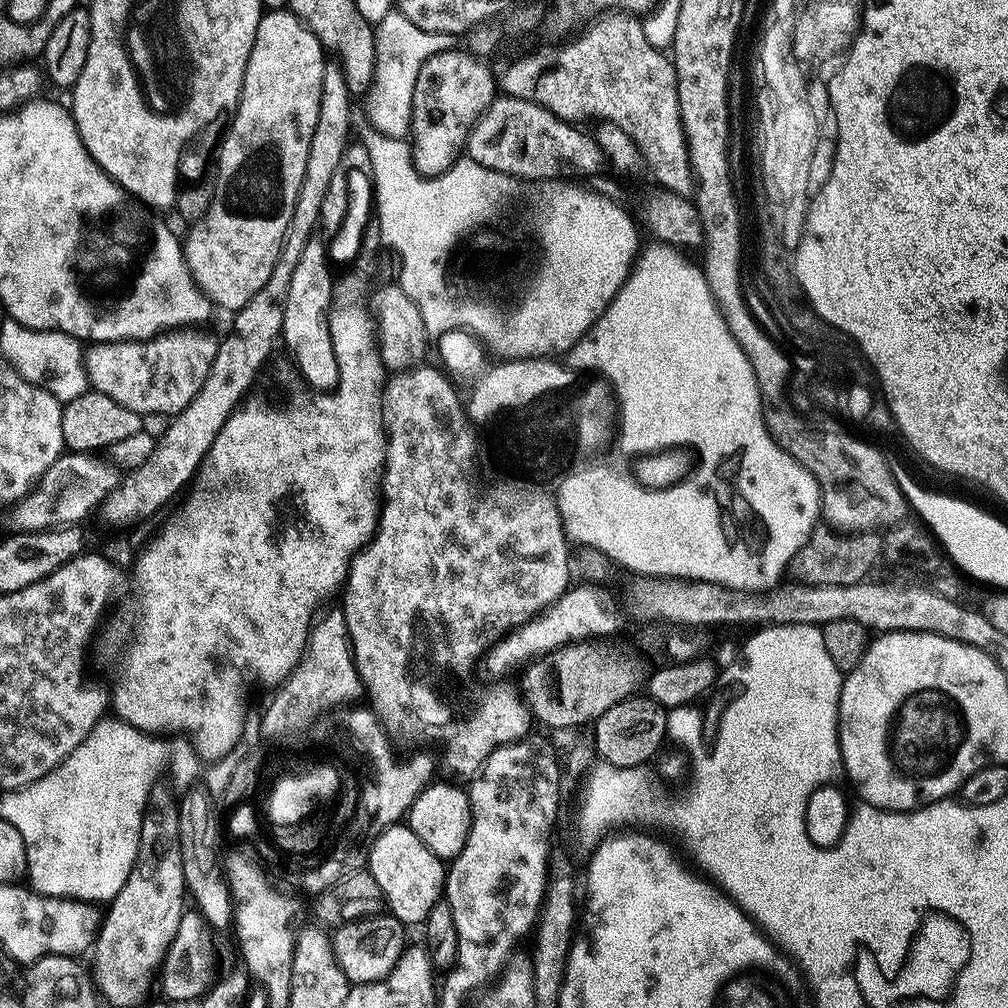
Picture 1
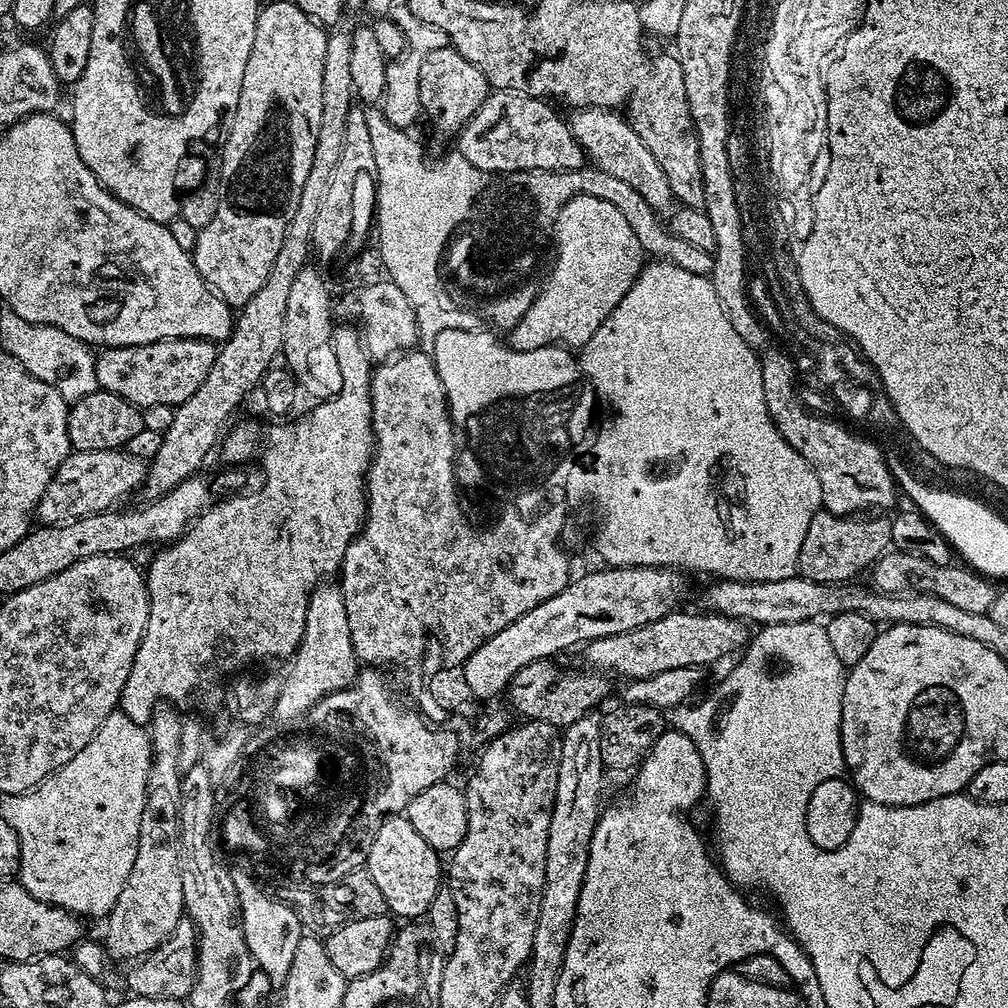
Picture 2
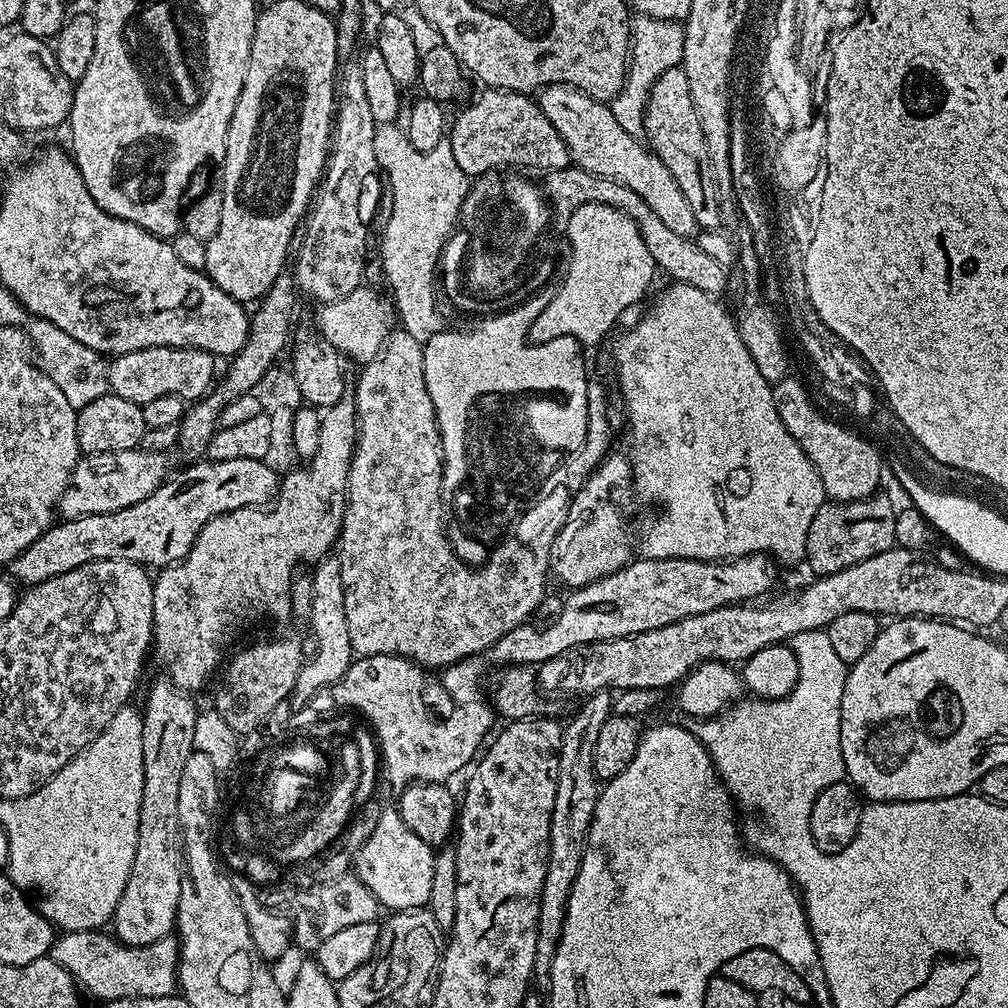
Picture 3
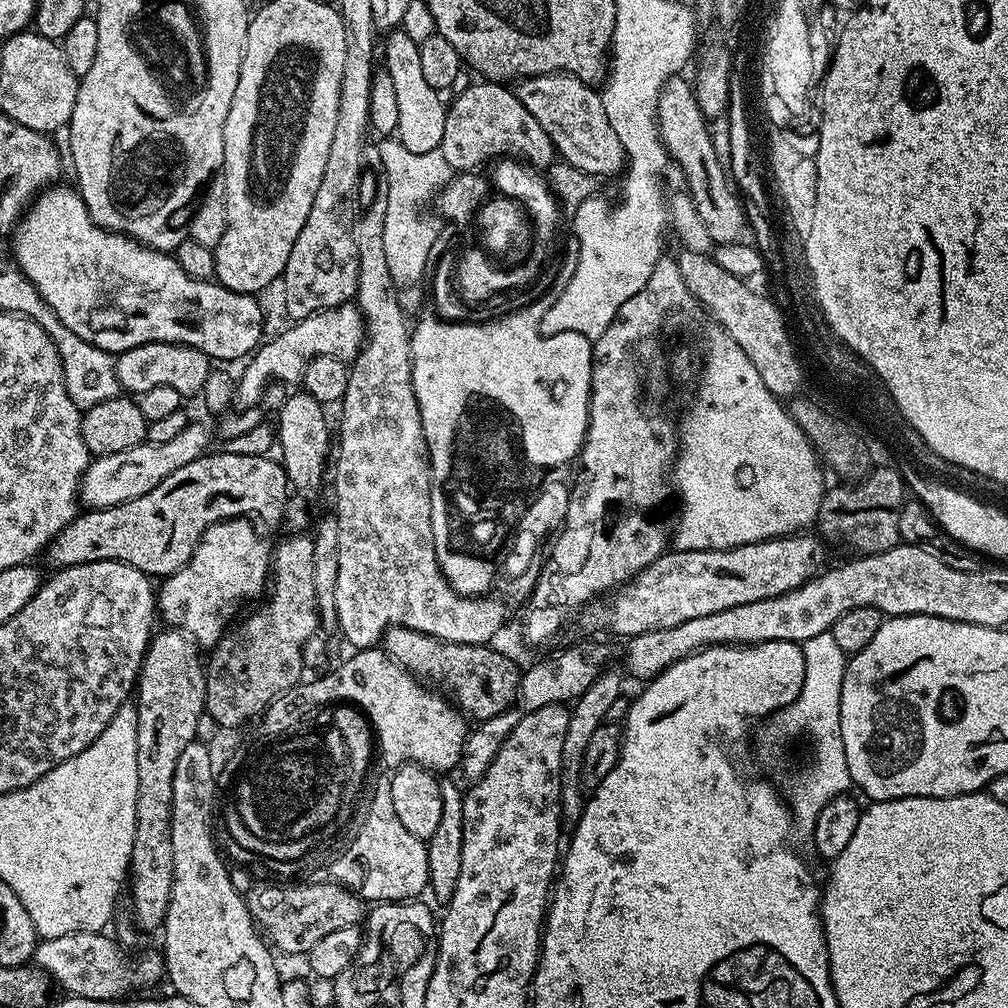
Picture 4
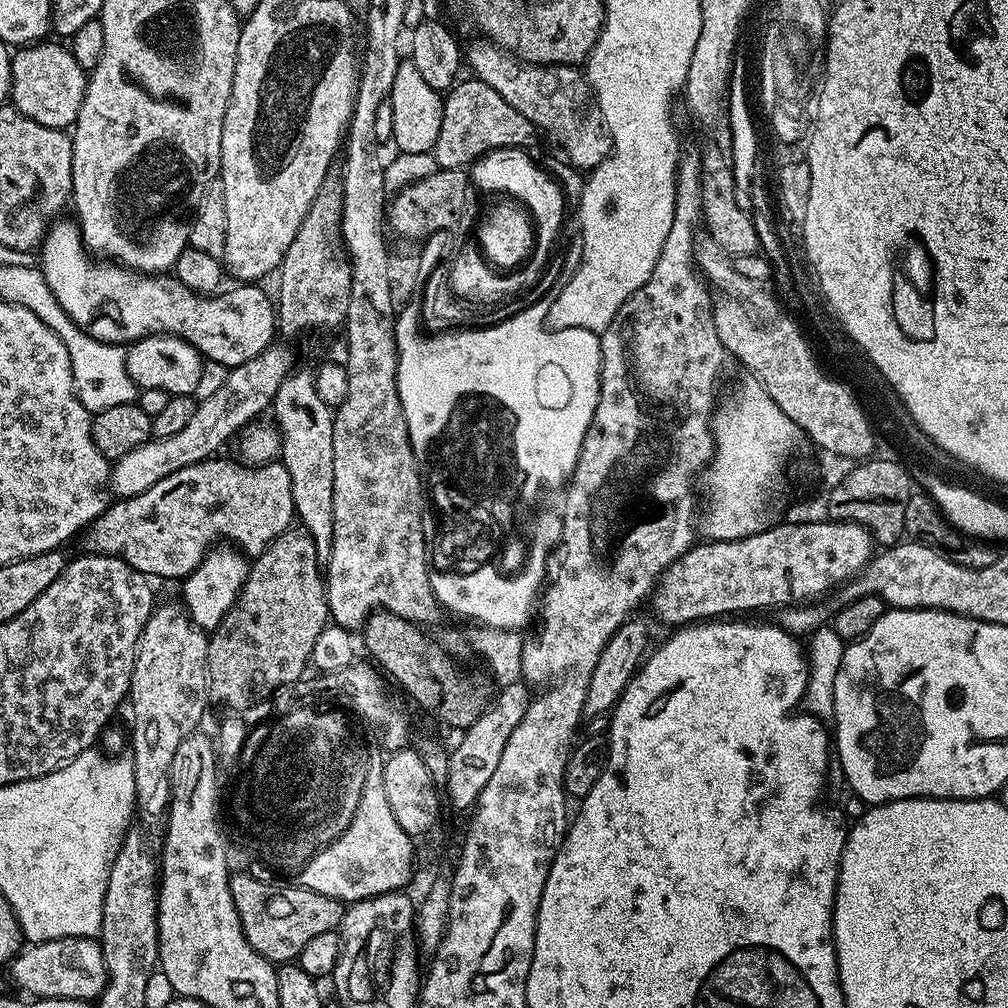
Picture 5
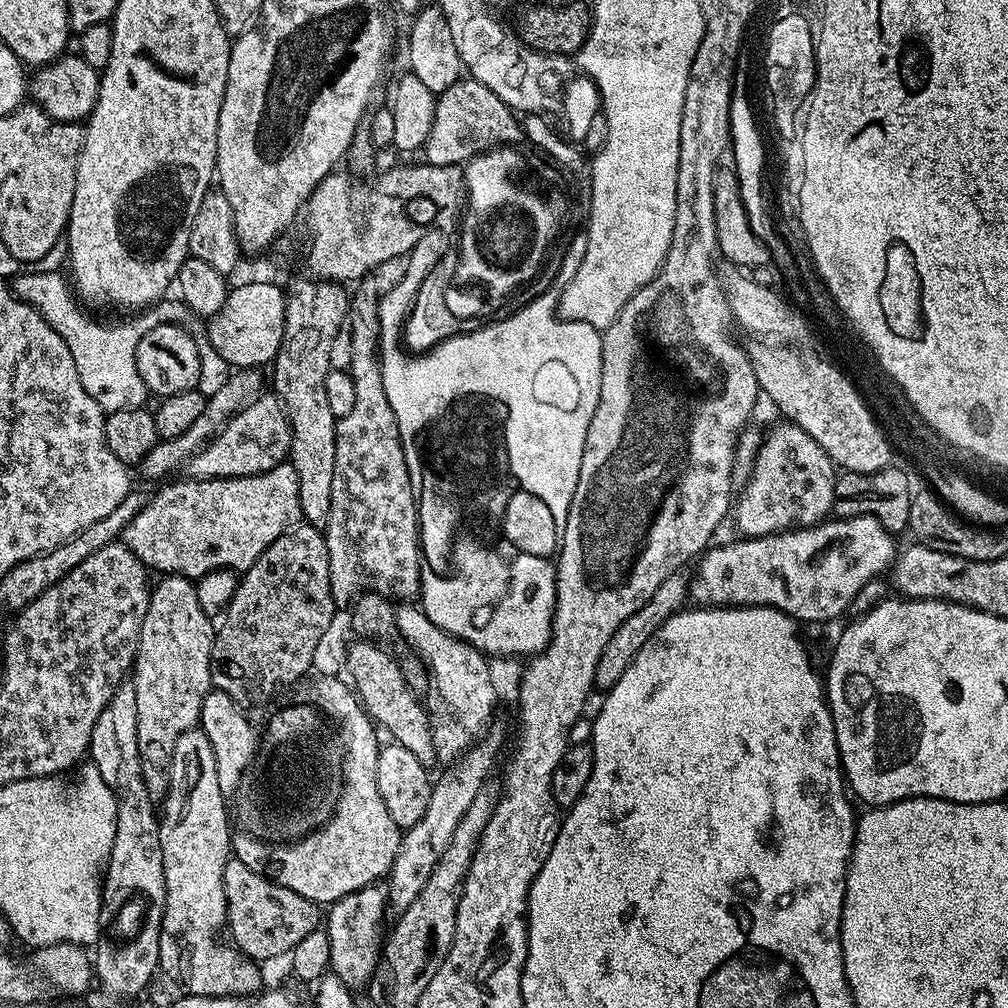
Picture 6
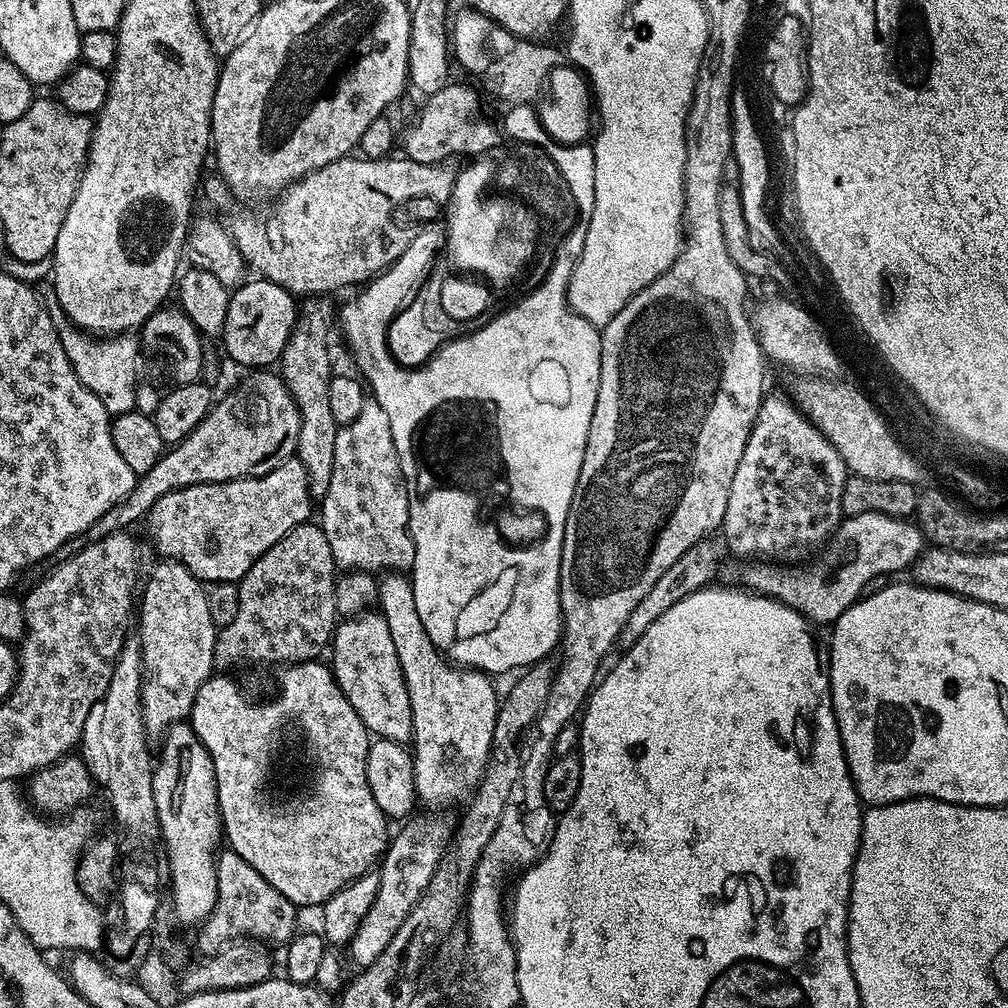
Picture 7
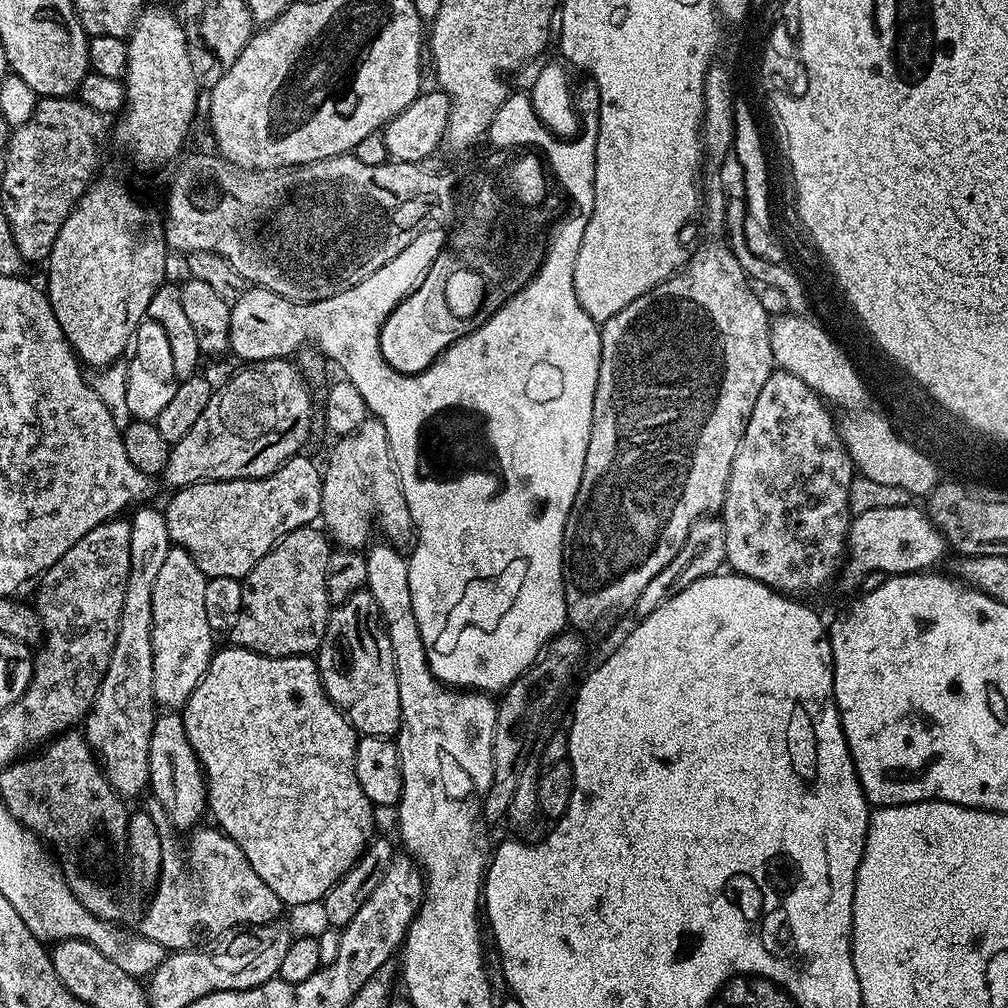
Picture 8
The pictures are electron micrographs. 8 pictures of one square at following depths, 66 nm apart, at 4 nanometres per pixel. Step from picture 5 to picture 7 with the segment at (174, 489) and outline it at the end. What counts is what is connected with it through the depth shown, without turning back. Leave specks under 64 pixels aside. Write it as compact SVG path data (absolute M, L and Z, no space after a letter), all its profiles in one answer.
M298 459L285 460L284 463L278 465L273 472L267 472L264 476L248 476L244 480L227 480L221 484L195 484L194 486L186 486L182 490L174 490L170 494L166 494L162 498L158 498L158 502L154 502L154 506L148 511L146 517L146 525L148 524L148 532L152 535L152 540L156 543L159 554L165 560L177 560L179 564L184 564L190 570L190 574L194 574L202 582L209 585L216 584L221 580L222 583L240 581L246 574L246 570L250 570L250 566L254 566L254 562L258 562L258 558L262 558L262 554L266 554L266 550L270 550L270 546L274 546L274 542L278 542L290 530L294 530L300 524L309 523L311 514L314 512L314 497L310 490L310 482L306 474L306 466L302 466L302 462Z

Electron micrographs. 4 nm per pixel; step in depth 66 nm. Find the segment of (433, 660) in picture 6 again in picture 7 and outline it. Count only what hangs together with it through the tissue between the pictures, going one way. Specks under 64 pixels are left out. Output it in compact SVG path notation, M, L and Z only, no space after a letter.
M389 571L379 577L378 587L378 612L389 627L410 696L413 715L410 751L417 797L428 804L463 801L475 792L488 764L498 707L493 677L449 662L430 642L422 618L418 618L412 581L407 575Z

